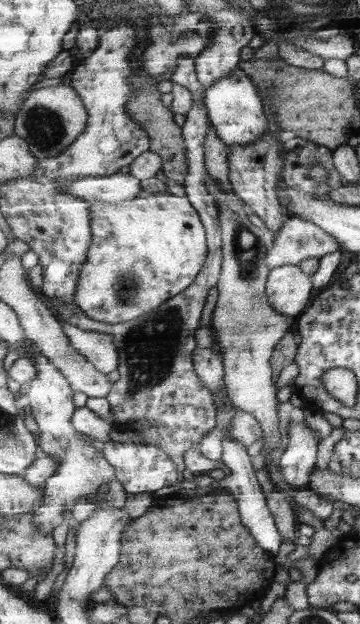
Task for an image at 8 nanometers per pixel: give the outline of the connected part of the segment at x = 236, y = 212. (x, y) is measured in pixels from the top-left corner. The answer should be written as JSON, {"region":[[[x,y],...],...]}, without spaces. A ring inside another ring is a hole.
{"region":[[[207,176],[207,185],[217,200],[221,210],[223,245],[225,254],[221,272],[221,282],[217,284],[217,304],[211,314],[210,328],[213,336],[222,347],[225,364],[227,396],[236,409],[251,412],[263,430],[263,441],[276,450],[282,444],[282,434],[278,430],[280,412],[278,412],[277,388],[274,384],[272,357],[284,336],[297,326],[297,318],[284,316],[270,304],[267,283],[271,268],[266,257],[274,244],[270,231],[256,226],[249,219],[252,209],[236,194],[229,194],[221,184]]]}

